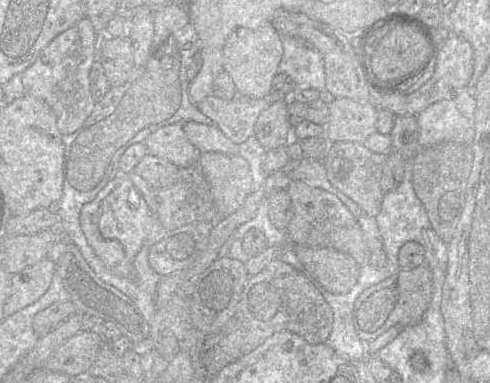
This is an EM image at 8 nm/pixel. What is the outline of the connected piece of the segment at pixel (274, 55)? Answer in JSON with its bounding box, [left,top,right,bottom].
[223,24,283,98]

